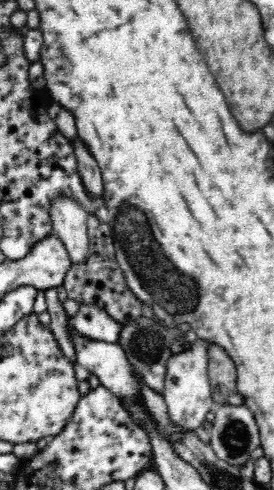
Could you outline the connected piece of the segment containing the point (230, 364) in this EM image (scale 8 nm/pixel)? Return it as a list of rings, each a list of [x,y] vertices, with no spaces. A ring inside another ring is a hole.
[[[217,344],[207,346],[208,379],[211,394],[216,404],[228,402],[228,398],[236,392],[236,365],[229,354]]]

